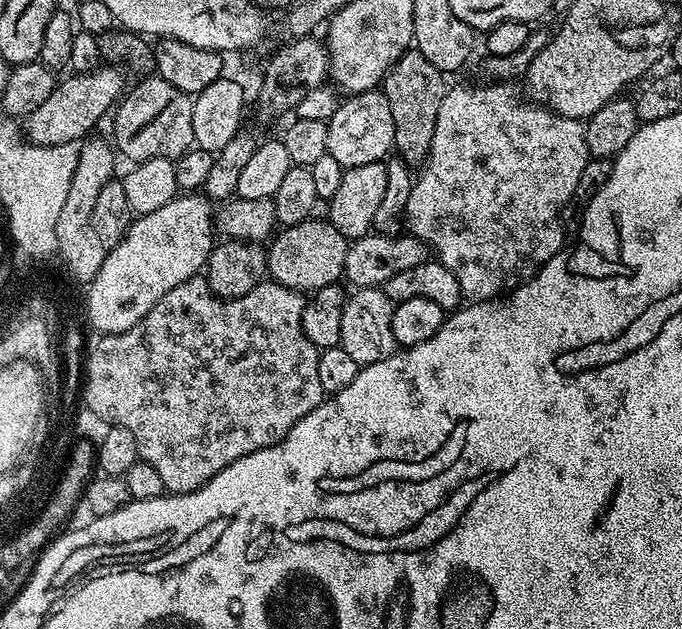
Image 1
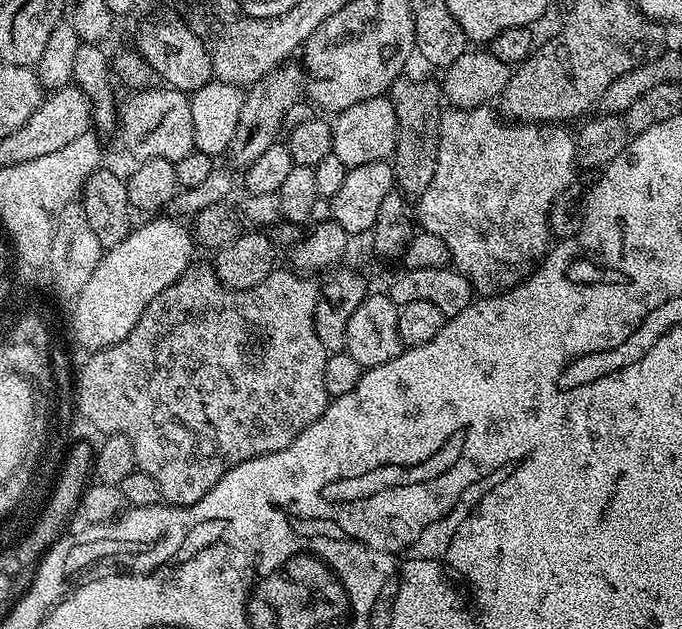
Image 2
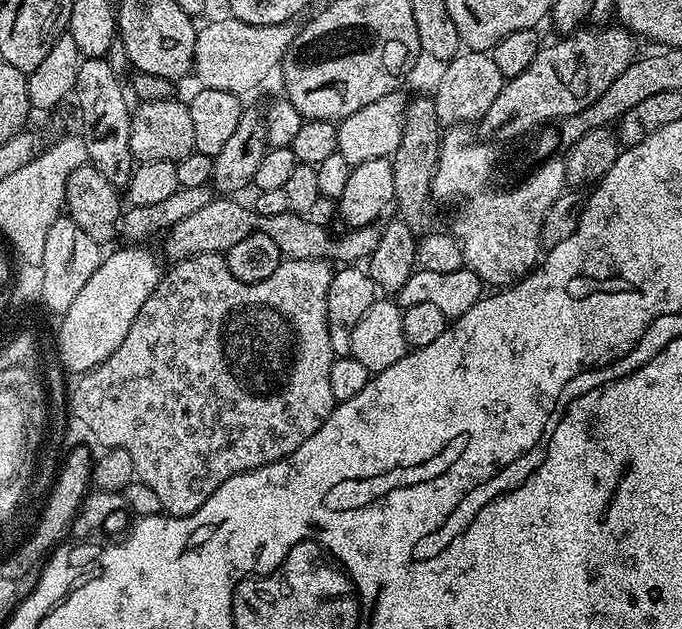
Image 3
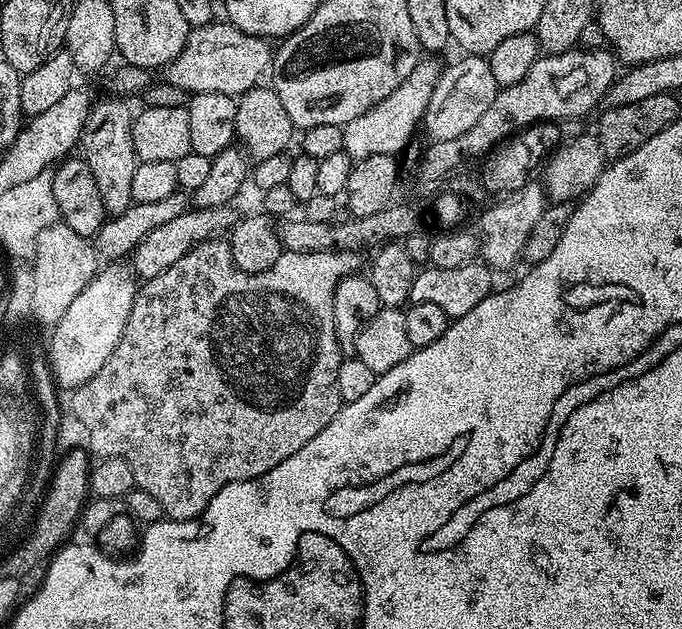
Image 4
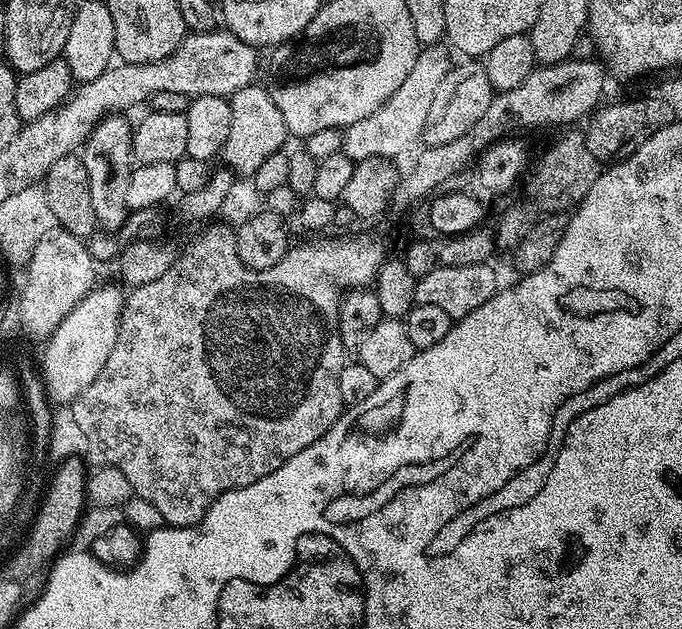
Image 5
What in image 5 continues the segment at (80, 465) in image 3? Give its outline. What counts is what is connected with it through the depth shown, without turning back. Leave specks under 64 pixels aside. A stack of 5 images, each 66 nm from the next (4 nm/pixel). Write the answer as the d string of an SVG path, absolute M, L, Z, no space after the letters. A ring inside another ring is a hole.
M65 456L57 464L60 465L57 466L56 473L53 474L52 481L44 492L44 501L36 512L36 520L31 521L30 524L36 536L28 532L32 537L32 544L28 544L28 548L20 552L20 560L12 564L12 572L16 572L16 576L24 576L24 572L32 572L32 568L40 568L44 560L52 564L61 555L65 545L71 541L76 528L80 525L80 517L86 511L89 469L85 461L79 456Z

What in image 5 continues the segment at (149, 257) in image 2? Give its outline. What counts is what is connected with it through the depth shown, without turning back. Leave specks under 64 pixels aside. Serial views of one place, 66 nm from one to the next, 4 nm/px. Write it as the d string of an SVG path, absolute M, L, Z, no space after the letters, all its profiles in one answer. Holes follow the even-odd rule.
M93 287L88 296L66 314L62 327L54 330L50 347L43 352L43 359L39 362L44 389L53 405L63 406L78 398L78 394L98 378L102 366L106 366L106 358L110 358L110 350L114 350L125 293L116 288L100 287Z

